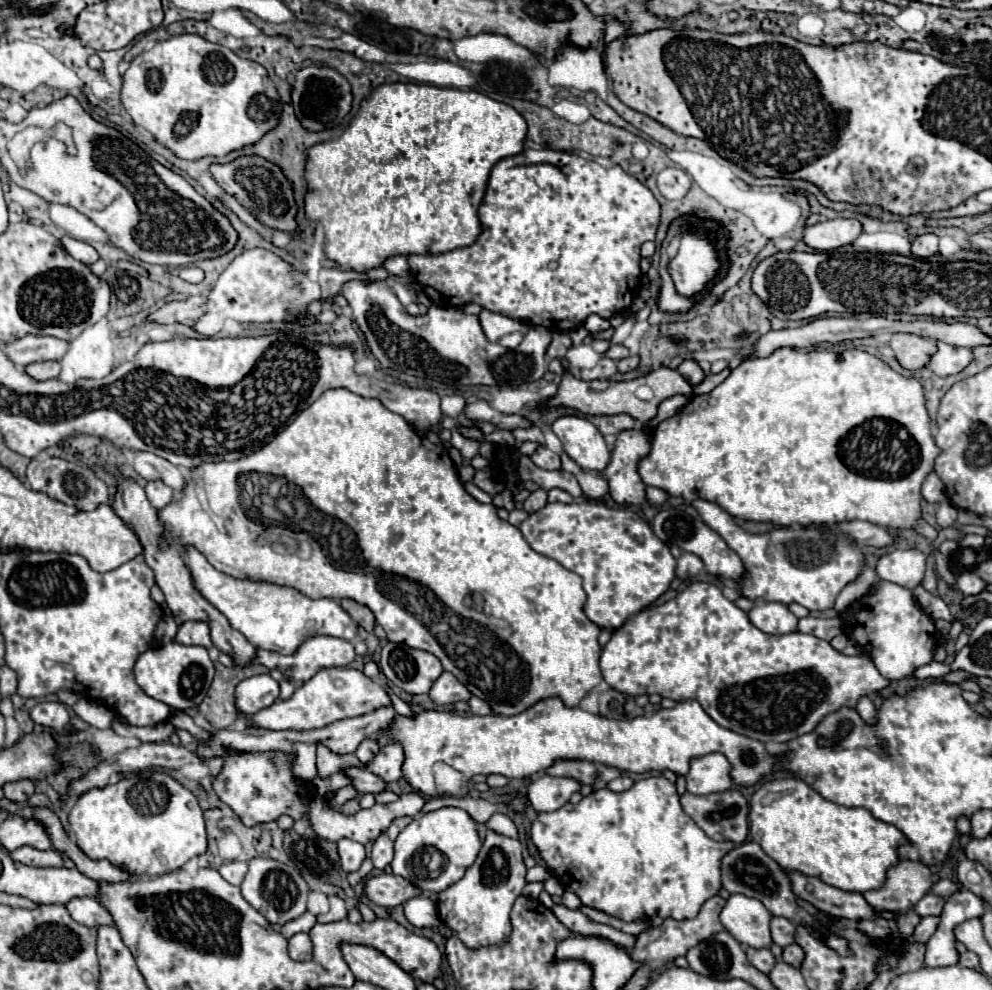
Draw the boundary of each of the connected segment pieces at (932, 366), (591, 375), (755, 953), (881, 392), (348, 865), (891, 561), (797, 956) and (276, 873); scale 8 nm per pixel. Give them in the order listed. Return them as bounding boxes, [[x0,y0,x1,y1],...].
[[928,341,972,377],[582,357,616,381],[746,947,776,973],[638,349,942,531],[338,839,366,873],[876,549,926,589],[782,945,804,967],[240,857,310,925]]

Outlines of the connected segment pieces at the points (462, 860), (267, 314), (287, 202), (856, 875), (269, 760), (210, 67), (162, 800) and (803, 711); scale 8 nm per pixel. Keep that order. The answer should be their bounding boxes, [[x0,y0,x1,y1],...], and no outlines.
[[392,807,486,893],[194,249,320,337],[210,155,298,233],[750,777,908,891],[214,753,310,827],[120,33,282,159],[68,771,206,875],[600,581,890,743]]

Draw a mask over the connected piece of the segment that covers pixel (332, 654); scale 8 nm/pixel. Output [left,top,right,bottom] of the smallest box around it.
[258,637,354,683]

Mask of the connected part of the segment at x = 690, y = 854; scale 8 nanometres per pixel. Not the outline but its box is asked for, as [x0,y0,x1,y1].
[532,777,736,921]

